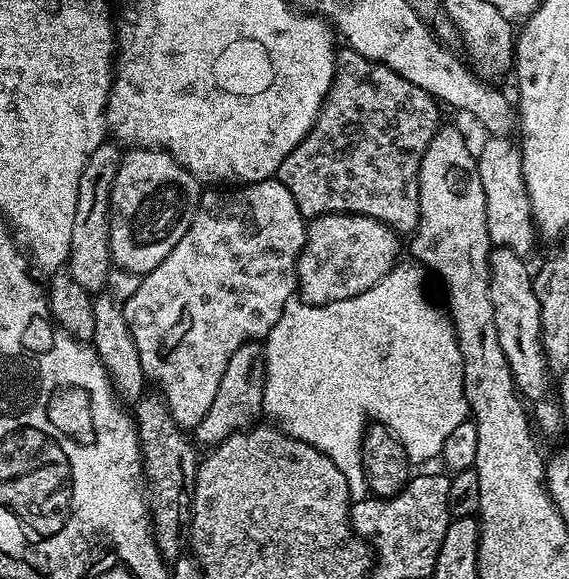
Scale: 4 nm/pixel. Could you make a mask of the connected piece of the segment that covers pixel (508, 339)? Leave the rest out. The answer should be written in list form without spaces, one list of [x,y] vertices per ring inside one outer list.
[[[499,247],[493,248],[490,255],[490,307],[494,307],[494,327],[498,327],[498,343],[502,343],[502,352],[506,354],[506,363],[510,363],[510,371],[512,378],[516,384],[516,391],[520,394],[521,398],[527,399],[529,402],[540,401],[548,393],[548,380],[550,374],[548,371],[548,360],[544,358],[544,348],[542,347],[542,339],[540,338],[540,312],[538,311],[538,295],[534,295],[534,283],[532,282],[534,273],[530,268],[528,270],[529,262],[525,258],[520,257],[514,251],[509,249],[501,249]]]

